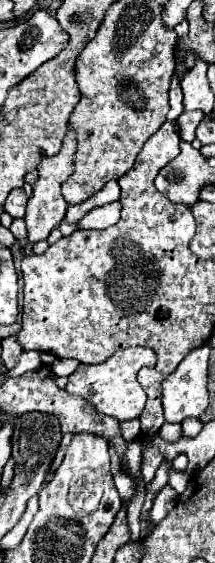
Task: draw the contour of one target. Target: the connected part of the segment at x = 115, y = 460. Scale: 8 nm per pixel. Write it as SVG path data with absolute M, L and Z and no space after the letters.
M109 446L111 450L109 450L109 454L111 454L111 468L113 468L113 478L115 478L115 486L117 486L117 490L119 490L119 494L121 494L121 498L123 498L123 502L125 500L129 500L131 496L133 496L133 492L135 492L135 486L133 486L133 482L127 478L127 476L123 476L119 470L119 456L115 454L115 448L113 446Z

